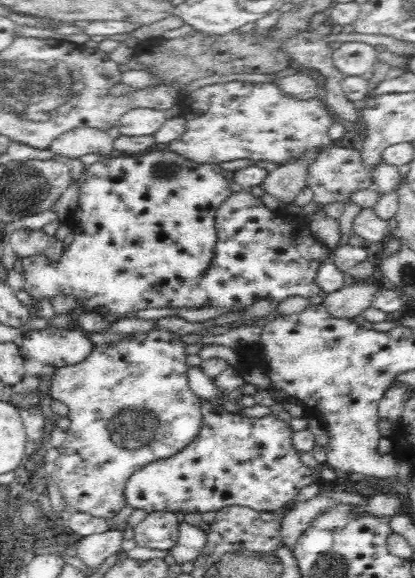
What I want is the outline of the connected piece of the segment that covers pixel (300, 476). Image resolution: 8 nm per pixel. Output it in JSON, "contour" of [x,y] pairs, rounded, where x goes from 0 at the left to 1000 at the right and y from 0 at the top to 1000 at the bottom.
{"contour":[[[484,690],[484,715],[489,732],[482,751],[434,779],[422,789],[376,796],[330,813],[308,827],[299,843],[299,865],[318,879],[349,882],[354,888],[405,884],[439,886],[513,886],[547,875],[586,875],[622,886],[663,886],[682,881],[733,844],[764,834],[747,808],[737,808],[723,796],[718,782],[704,770],[706,744],[699,728],[680,728],[660,716],[629,723],[595,721],[586,716],[520,715],[506,694]]]}

